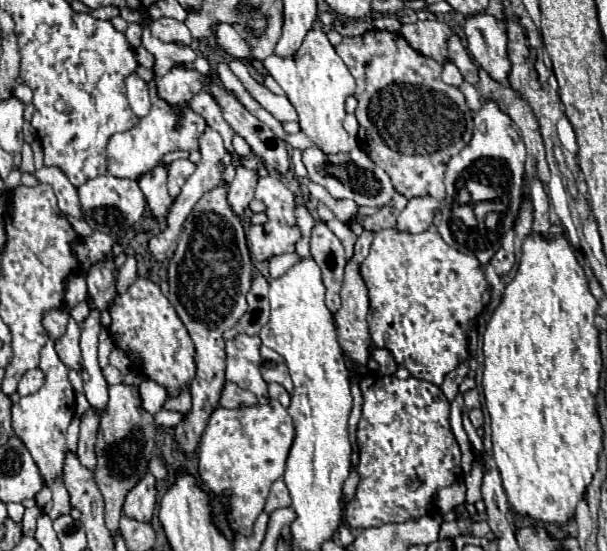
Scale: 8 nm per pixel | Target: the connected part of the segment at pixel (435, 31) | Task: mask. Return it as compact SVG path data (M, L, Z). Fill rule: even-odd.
M437 19L427 21L415 21L415 23L403 23L399 31L409 45L419 51L425 57L431 57L439 63L447 61L447 49L445 43L451 35L451 29L447 23L441 23Z

